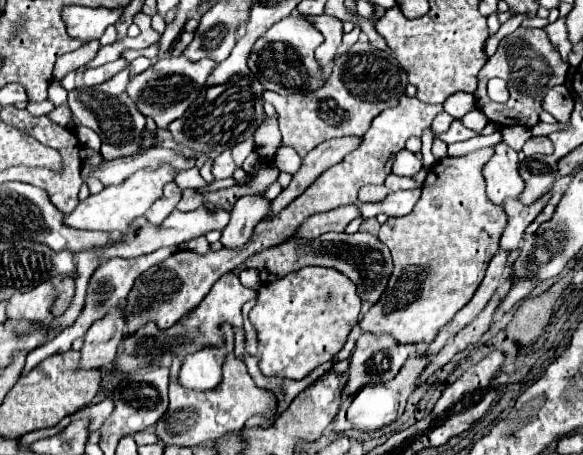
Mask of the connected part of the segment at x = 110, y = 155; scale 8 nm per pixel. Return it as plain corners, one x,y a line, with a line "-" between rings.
122,69
112,79
96,85
96,87
80,87
68,93
68,105
72,115
80,121
80,125
86,125
94,129
102,139
102,157
104,159
116,159
116,157
128,157
136,153
138,141
144,129
144,115
138,111
136,103
128,95
126,87
130,83
130,71

